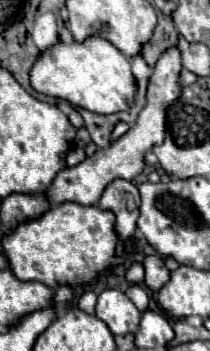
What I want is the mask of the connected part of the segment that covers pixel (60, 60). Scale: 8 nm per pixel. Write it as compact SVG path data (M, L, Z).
M94 36L82 44L58 42L50 50L44 50L30 72L30 82L36 92L66 100L72 106L94 114L114 114L128 110L136 92L130 60L108 40Z

